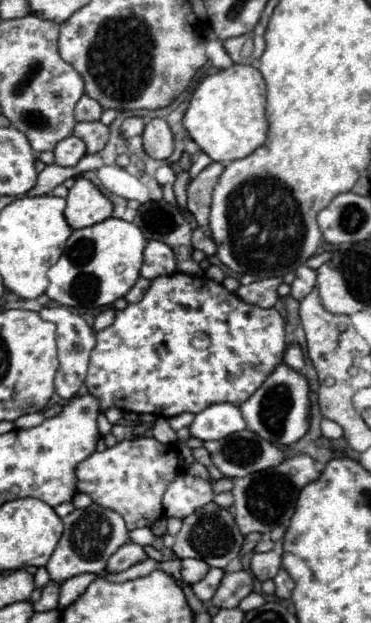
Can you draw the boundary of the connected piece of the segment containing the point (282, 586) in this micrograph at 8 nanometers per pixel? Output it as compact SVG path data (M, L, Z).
M284 568L276 574L274 584L276 584L276 596L278 598L290 598L290 594L294 590L294 582L292 582L292 578L288 576L288 572Z

